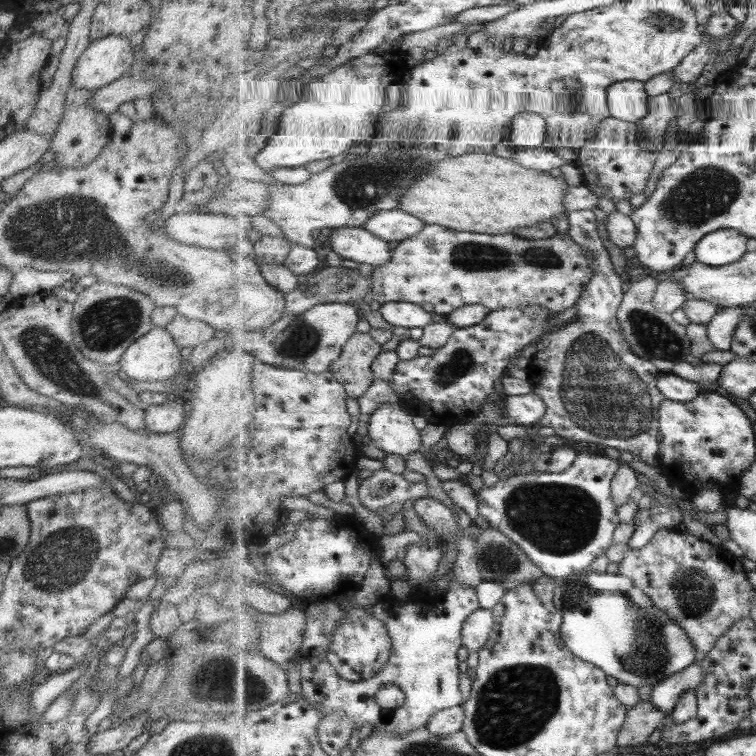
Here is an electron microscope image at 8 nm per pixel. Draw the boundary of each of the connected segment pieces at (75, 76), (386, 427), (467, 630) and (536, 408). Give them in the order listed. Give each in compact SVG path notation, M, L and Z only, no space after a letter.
M107 36L91 41L75 62L75 68L71 72L71 87L95 91L125 74L130 74L131 64L136 61L132 47L128 37Z
M386 402L374 410L369 416L368 435L387 455L409 456L422 444L422 430L415 428L413 415L401 403Z
M481 608L471 614L463 627L463 645L471 653L480 652L486 646L489 639L491 639L495 623L495 615L492 610Z
M531 391L521 396L507 396L504 399L505 414L515 421L515 425L529 426L539 423L547 414L548 406L540 394Z

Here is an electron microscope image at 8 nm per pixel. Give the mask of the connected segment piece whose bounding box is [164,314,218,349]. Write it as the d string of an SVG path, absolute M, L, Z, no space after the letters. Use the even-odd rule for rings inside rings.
M177 314L164 326L164 329L180 349L193 348L218 335L212 326Z

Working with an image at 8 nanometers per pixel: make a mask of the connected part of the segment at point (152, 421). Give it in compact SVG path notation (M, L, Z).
M173 400L150 404L147 408L142 409L145 428L153 433L178 433L181 429L179 424L186 410L187 404L179 404Z

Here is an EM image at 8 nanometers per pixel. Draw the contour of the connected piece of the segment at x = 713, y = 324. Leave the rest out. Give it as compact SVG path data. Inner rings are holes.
M724 308L706 325L709 333L708 337L718 350L732 350L732 342L737 327L743 319L743 308Z

